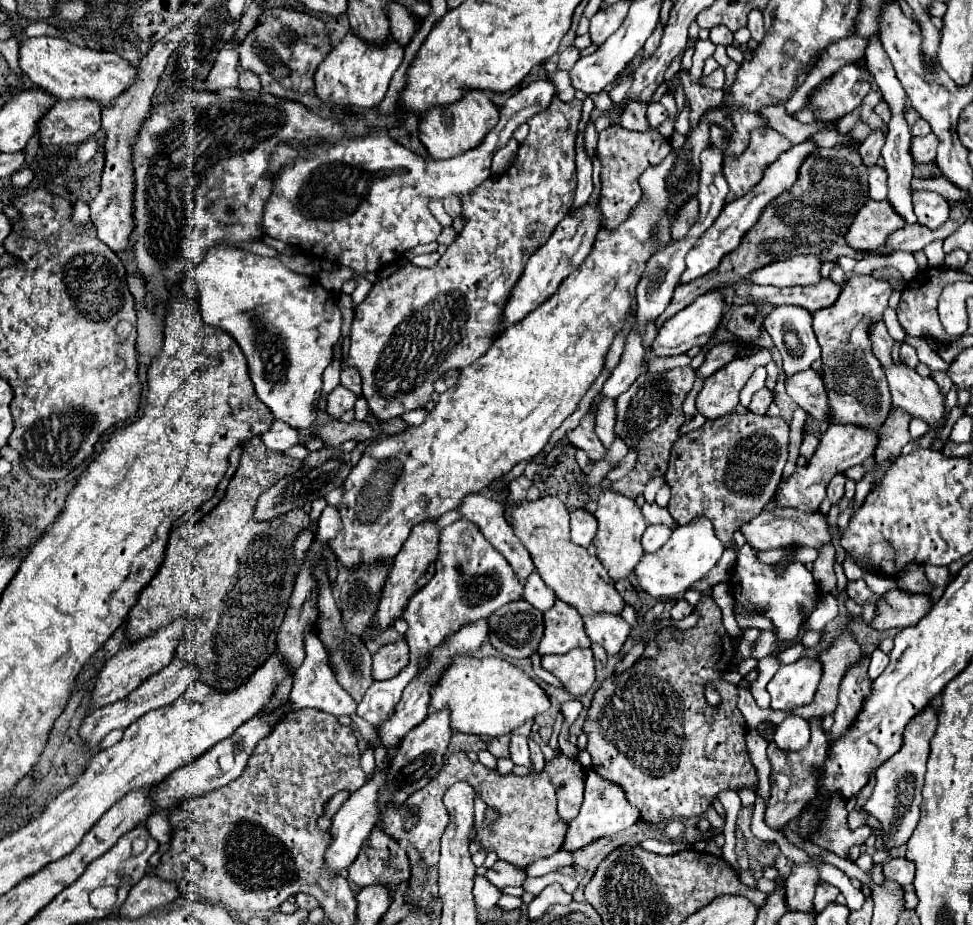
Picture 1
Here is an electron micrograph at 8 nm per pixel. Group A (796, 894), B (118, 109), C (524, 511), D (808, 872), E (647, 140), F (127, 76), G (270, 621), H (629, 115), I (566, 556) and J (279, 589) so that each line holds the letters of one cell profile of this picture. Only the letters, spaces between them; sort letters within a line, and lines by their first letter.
A D
B
C I
E
F
G J
H

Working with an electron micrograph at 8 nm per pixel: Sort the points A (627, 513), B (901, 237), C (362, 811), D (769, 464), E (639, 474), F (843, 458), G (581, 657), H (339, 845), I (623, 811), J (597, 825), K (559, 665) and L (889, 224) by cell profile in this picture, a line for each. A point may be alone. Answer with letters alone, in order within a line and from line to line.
A
B
C H
D
E
F
G K
I J
L

